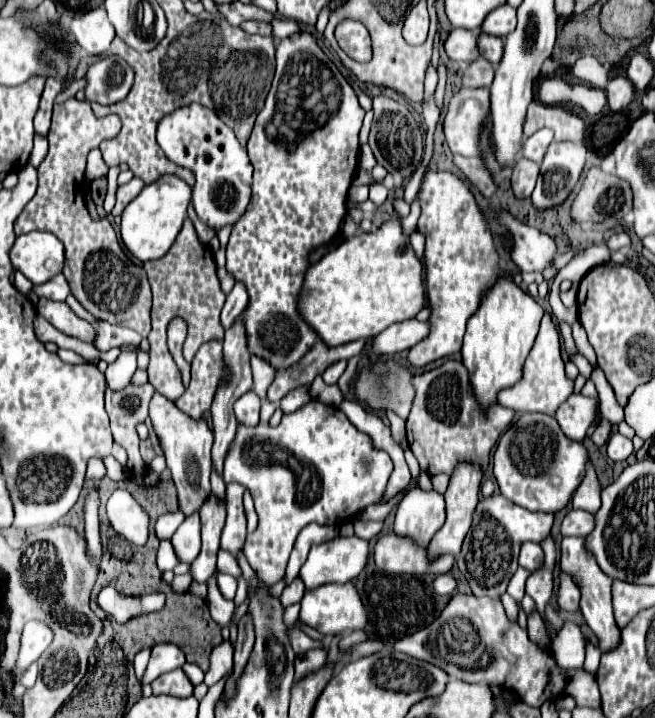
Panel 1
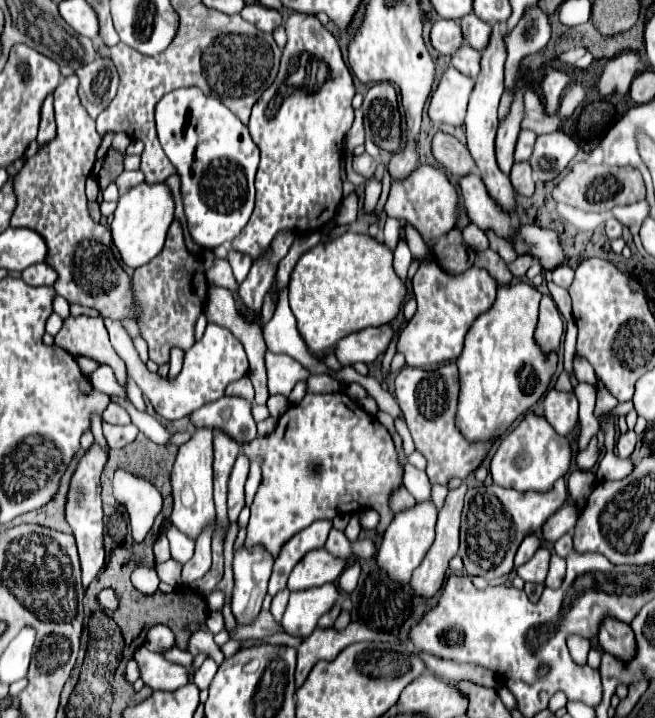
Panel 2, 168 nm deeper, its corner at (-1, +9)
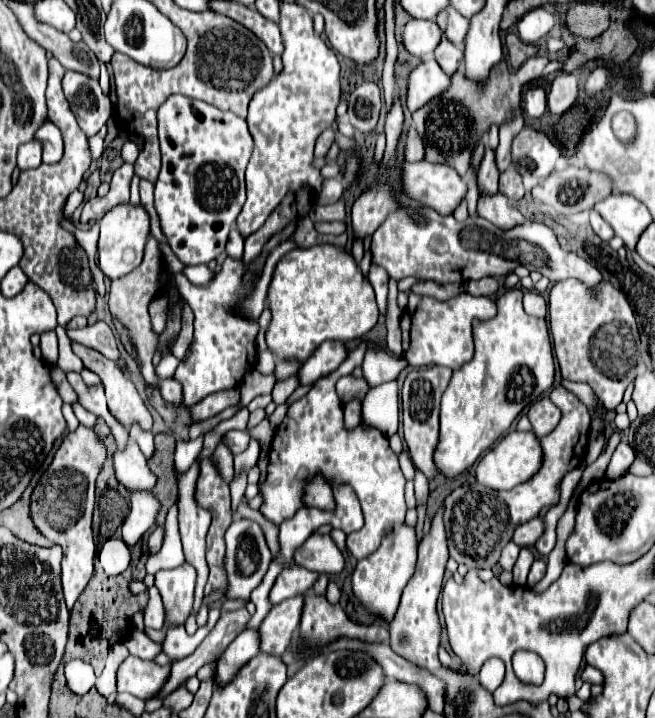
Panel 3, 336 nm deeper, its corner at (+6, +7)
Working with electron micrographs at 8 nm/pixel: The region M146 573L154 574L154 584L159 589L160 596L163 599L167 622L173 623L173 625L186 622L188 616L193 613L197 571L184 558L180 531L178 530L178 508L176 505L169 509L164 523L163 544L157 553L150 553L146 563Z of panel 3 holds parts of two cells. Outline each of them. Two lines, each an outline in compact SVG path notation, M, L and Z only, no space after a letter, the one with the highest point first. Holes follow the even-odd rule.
M178 508L169 509L164 523L164 536L161 549L150 553L146 563L146 573L155 575L159 571L181 566L185 561L180 531L178 530Z
M184 561L181 566L157 572L154 577L154 584L163 599L167 622L183 624L193 613L197 579L195 567Z

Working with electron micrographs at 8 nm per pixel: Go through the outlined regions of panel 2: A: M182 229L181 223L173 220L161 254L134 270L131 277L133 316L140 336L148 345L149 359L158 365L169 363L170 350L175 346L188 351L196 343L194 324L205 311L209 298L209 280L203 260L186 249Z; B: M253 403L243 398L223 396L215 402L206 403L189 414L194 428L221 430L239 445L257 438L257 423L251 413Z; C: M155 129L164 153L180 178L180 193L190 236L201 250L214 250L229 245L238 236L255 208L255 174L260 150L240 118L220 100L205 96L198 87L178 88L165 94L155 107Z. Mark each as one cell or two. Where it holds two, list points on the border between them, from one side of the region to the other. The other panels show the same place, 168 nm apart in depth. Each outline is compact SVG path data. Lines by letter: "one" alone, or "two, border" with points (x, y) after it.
A: one
B: one
C: one

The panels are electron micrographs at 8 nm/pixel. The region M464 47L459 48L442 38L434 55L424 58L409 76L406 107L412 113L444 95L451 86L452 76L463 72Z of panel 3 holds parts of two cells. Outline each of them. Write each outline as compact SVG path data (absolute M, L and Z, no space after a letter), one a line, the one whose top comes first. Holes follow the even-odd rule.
M442 38L439 46L435 49L433 57L439 63L443 72L446 72L449 76L463 72L464 47L455 46L447 38Z
M433 56L424 58L408 79L406 107L412 113L444 95L451 86L452 76L443 72Z

